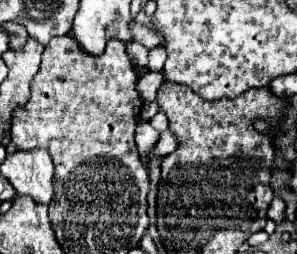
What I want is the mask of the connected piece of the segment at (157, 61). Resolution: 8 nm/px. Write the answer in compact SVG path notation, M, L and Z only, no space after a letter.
M155 46L155 48L149 50L149 70L161 70L167 54L161 46Z

